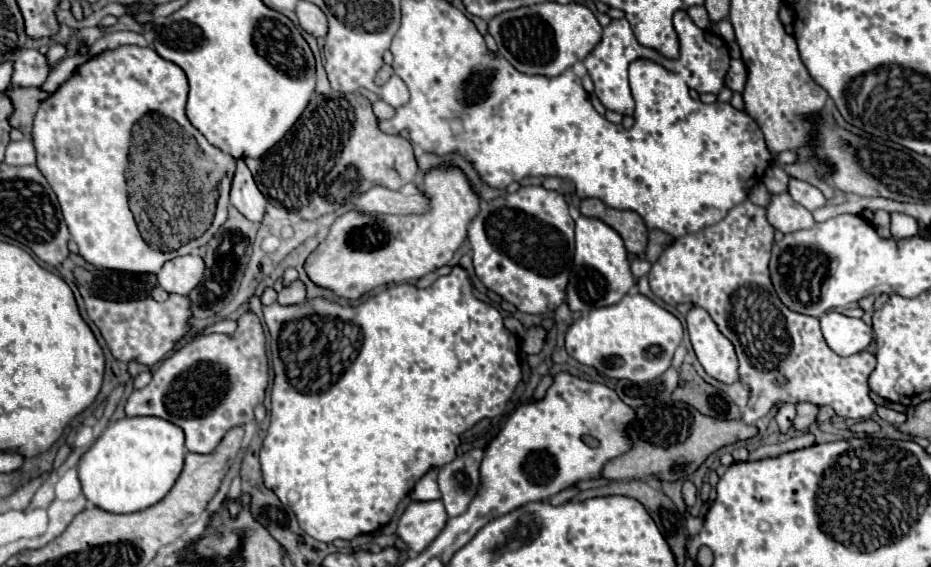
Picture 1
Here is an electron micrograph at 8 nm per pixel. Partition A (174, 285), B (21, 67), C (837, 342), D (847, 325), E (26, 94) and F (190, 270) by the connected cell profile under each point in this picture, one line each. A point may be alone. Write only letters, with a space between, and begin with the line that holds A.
A F
B
C D
E

